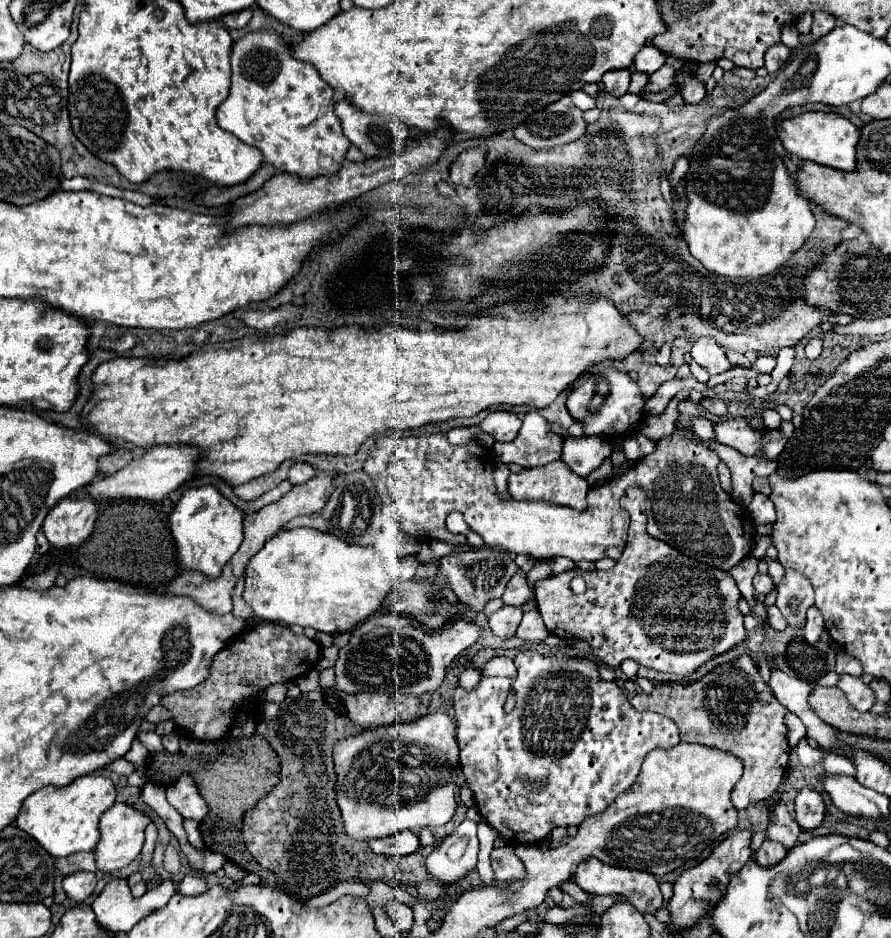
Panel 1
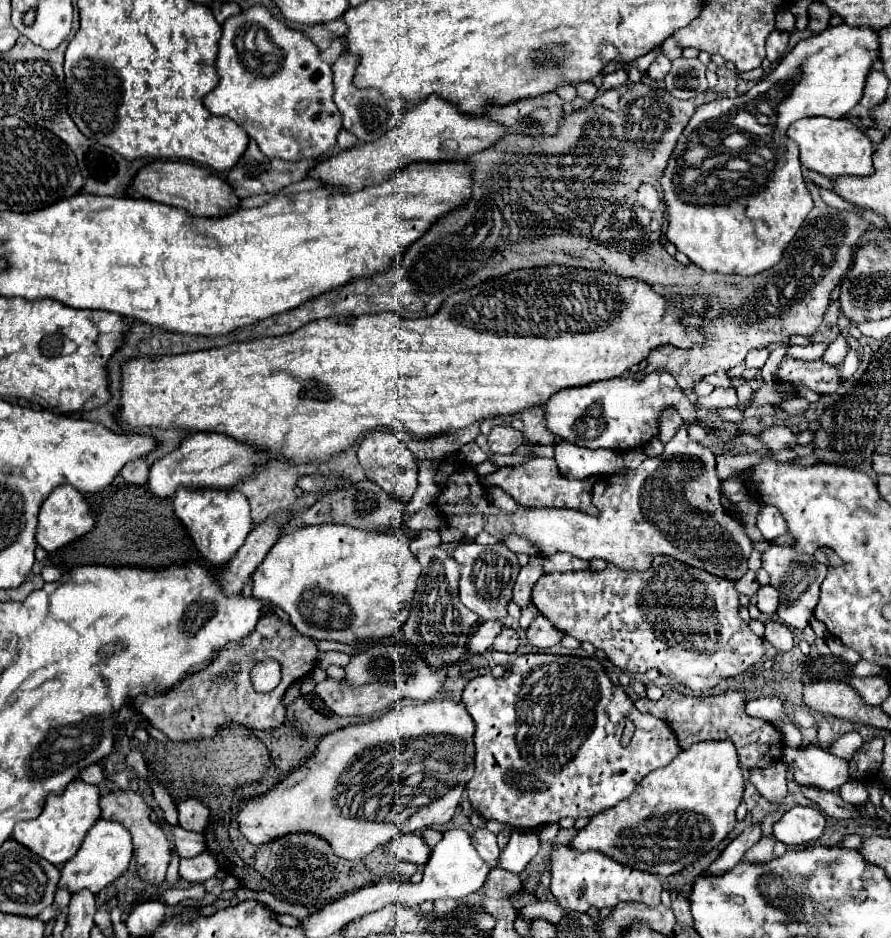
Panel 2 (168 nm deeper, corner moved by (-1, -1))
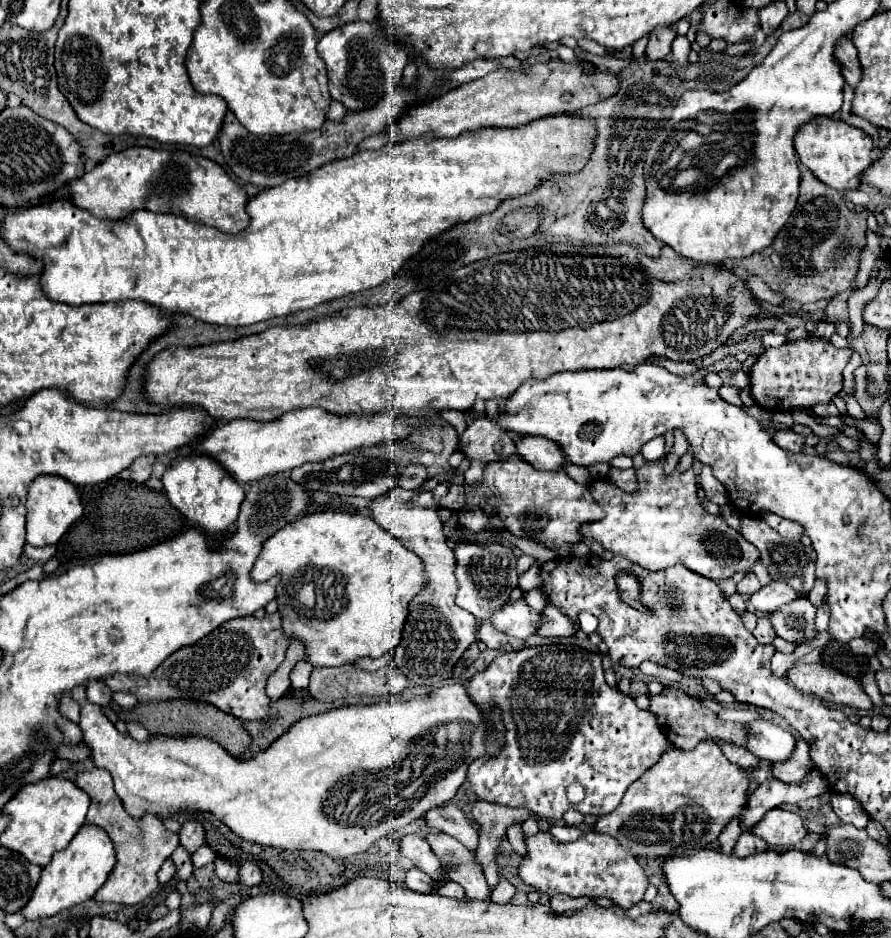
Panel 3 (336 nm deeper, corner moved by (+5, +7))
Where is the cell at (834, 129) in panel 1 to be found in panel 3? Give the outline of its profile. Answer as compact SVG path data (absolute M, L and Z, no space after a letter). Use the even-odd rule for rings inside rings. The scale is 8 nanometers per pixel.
M816 118L814 122L800 128L796 136L796 152L804 166L808 166L814 176L834 190L856 190L860 188L862 172L872 164L872 138L842 120Z

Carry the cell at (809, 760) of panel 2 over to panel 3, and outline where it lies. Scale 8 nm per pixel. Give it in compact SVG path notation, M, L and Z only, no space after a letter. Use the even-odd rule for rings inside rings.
M752 720L744 724L748 736L746 736L746 748L758 756L766 758L770 762L778 762L788 758L792 754L794 746L794 736L788 734L784 728L774 726L772 722L766 720Z

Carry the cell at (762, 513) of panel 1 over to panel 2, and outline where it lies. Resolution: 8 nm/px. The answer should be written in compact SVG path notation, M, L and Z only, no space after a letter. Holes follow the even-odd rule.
M762 504L758 512L758 530L764 534L764 538L770 542L782 534L786 534L786 522L782 514L778 514L776 506Z

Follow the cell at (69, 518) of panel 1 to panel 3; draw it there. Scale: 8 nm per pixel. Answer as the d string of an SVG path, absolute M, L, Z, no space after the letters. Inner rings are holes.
M38 476L28 486L26 498L26 542L32 546L56 545L62 534L68 532L72 522L80 518L82 504L80 496L72 482L64 480L62 476Z

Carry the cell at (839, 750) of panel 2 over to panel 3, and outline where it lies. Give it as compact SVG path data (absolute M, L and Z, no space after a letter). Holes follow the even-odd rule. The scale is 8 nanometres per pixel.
M796 738L794 752L790 758L782 762L772 762L772 776L782 782L800 782L810 770L812 770L810 750L808 742L804 742L802 738Z

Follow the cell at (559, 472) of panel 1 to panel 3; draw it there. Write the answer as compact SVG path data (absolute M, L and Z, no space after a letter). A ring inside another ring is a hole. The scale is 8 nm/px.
M512 456L504 462L492 462L484 468L484 476L474 486L466 486L472 496L470 504L490 504L496 516L502 518L504 528L520 538L540 540L556 554L570 554L572 544L582 542L582 526L602 520L604 510L592 498L588 486L574 482L564 470L542 472L528 466L520 456Z

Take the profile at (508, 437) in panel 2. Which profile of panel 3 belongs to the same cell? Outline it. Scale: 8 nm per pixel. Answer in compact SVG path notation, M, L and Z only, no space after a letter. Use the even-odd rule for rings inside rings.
M478 418L468 424L464 434L458 438L458 450L472 462L464 473L468 486L482 480L484 466L488 462L500 462L516 454L514 440L488 418Z

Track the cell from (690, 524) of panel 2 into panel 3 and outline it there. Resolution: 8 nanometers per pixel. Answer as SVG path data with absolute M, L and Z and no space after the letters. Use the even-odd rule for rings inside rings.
M666 460L648 462L644 468L636 470L636 494L622 492L607 478L593 480L590 492L606 512L606 518L584 526L584 538L598 540L606 550L630 558L652 572L676 564L684 564L688 570L710 580L732 578L736 572L752 572L754 562L760 558L758 548L746 542L720 516L708 514L700 506L696 500L696 474L692 470L664 476L664 462Z

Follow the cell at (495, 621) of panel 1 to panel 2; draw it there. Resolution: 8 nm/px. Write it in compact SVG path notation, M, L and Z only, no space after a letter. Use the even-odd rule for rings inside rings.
M502 626L502 632L496 636L492 648L502 650L502 652L514 652L518 648L518 642L520 642L518 632L510 626Z

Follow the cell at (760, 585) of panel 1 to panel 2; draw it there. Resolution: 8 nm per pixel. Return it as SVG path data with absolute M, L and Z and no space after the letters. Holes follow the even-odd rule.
M770 584L760 586L756 592L756 606L764 614L774 614L778 608L778 590L774 590L774 586L770 586Z

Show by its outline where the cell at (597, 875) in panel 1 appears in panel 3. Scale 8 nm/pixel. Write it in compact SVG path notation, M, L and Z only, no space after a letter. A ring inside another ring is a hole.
M548 832L524 836L526 856L518 866L518 874L524 884L548 896L566 894L570 898L594 898L604 896L620 908L638 904L648 886L648 878L636 858L622 848L612 836L600 832L584 832L576 842L558 842Z

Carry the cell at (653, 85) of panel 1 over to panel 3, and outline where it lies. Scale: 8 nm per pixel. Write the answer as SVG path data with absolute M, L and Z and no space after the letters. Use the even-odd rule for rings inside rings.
M664 26L650 32L650 42L646 48L648 60L664 60L672 50L672 40L678 36L676 26Z

